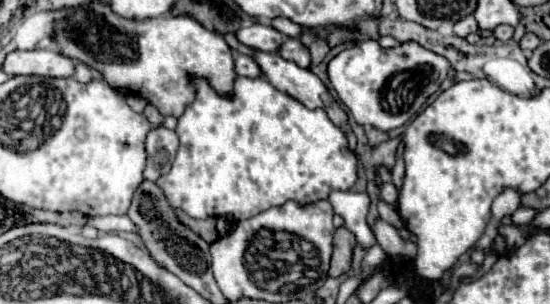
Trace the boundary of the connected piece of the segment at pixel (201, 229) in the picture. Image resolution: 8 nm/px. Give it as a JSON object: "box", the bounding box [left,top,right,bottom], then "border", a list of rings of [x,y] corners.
{"box":[175,210,217,244],"border":[[[175,210],[177,214],[177,220],[183,224],[183,226],[189,226],[197,236],[201,236],[207,244],[215,242],[217,240],[217,230],[215,230],[215,220],[217,218],[207,218],[207,220],[195,220],[187,214],[183,214],[181,210]]]}

